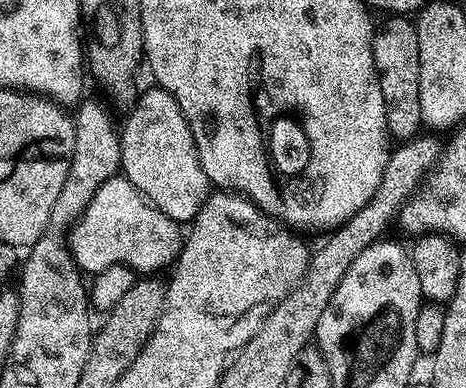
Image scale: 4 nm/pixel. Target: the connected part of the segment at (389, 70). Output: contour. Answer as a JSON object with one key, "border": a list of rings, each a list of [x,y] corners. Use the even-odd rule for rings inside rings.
{"border":[[[388,17],[372,36],[374,65],[382,85],[382,101],[386,101],[386,125],[389,136],[407,141],[421,134],[424,122],[418,101],[418,33],[408,17]]]}

